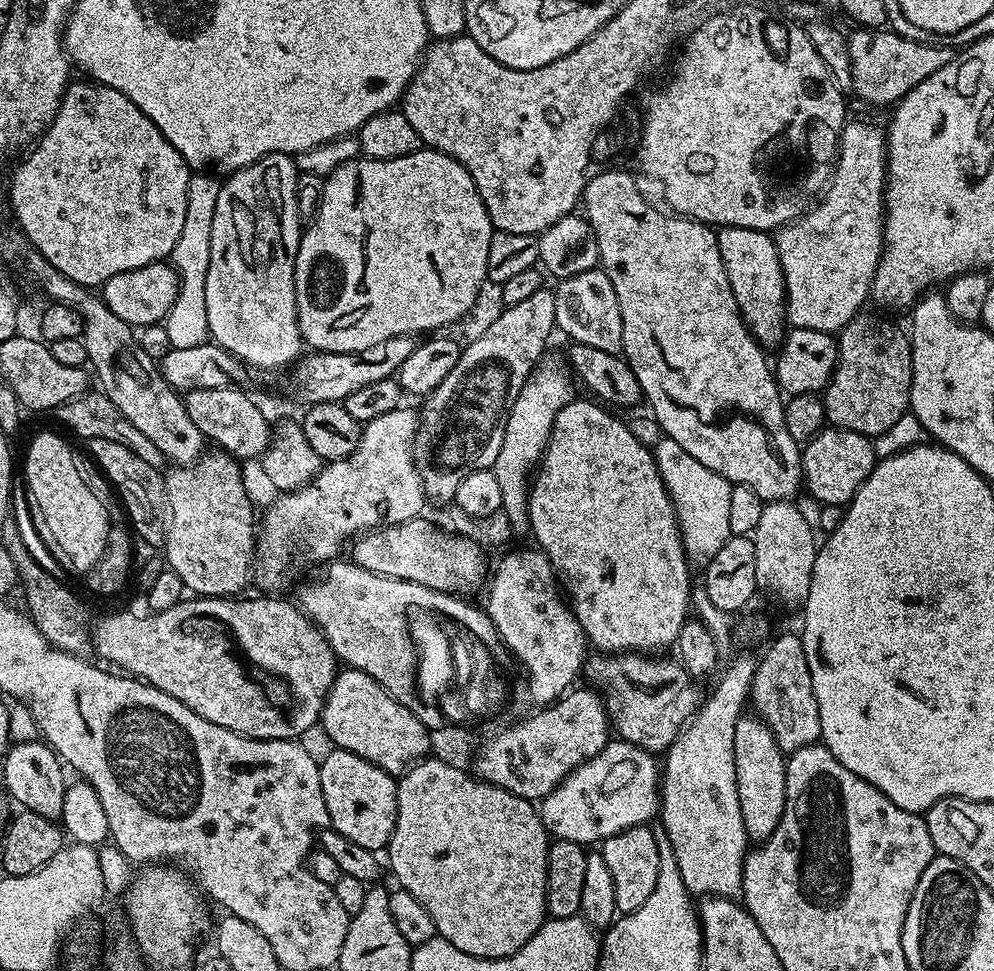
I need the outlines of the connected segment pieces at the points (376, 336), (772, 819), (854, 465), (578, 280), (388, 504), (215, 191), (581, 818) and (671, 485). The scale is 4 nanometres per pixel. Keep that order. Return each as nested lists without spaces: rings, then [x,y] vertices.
[[[421,147],[406,158],[389,160],[370,160],[357,158],[347,160],[338,166],[324,181],[320,208],[316,211],[311,224],[303,229],[296,255],[294,282],[296,283],[297,322],[303,343],[317,352],[361,352],[386,338],[411,336],[413,334],[432,334],[444,330],[447,324],[460,320],[476,304],[480,296],[480,287],[488,280],[488,255],[490,238],[493,234],[492,223],[486,214],[486,206],[470,178],[470,174],[454,158],[435,148]]]
[[[741,714],[734,726],[734,774],[749,841],[763,842],[776,829],[784,809],[787,769],[786,754],[764,721],[755,714]]]
[[[825,426],[803,445],[800,453],[800,474],[803,491],[805,493],[808,491],[817,500],[817,505],[820,506],[826,504],[847,505],[858,486],[871,474],[872,469],[876,467],[877,459],[873,441],[869,437],[858,434],[854,430]]]
[[[599,267],[591,268],[580,274],[563,277],[553,289],[555,294],[554,314],[556,328],[563,331],[568,340],[575,344],[597,347],[598,350],[605,350],[607,353],[619,355],[622,350],[622,318],[621,311],[618,310],[617,295],[614,293],[614,286],[610,283],[610,278],[604,270]]]
[[[401,406],[390,410],[390,414],[381,414],[360,429],[360,441],[354,451],[341,460],[327,461],[318,475],[308,484],[295,488],[292,492],[279,493],[276,501],[265,510],[258,520],[256,538],[255,571],[260,576],[261,589],[276,590],[288,584],[288,572],[292,576],[299,574],[311,564],[323,566],[341,555],[340,547],[366,532],[370,528],[379,528],[383,524],[397,524],[403,520],[419,517],[426,505],[424,487],[416,469],[414,445],[416,443],[416,425],[418,412],[414,407]]]
[[[192,174],[188,177],[186,222],[182,222],[182,234],[178,234],[178,242],[170,257],[180,285],[174,306],[170,306],[162,321],[173,348],[178,350],[206,344],[210,340],[206,314],[206,274],[210,267],[210,230],[214,226],[220,185],[221,181],[212,174]]]
[[[612,738],[602,751],[594,754],[594,758],[575,768],[549,796],[539,801],[538,811],[545,830],[555,839],[596,846],[622,830],[647,825],[648,819],[657,815],[661,799],[662,788],[658,783],[657,757],[647,752],[645,748],[627,744],[619,738]]]
[[[664,436],[652,449],[659,476],[675,508],[685,555],[693,561],[706,562],[731,536],[727,518],[732,485],[728,480],[708,470],[696,458],[687,454],[686,450],[683,450],[682,446],[673,439]]]

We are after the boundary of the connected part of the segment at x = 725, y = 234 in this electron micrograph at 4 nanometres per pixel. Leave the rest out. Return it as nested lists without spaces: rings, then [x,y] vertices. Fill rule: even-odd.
[[[723,225],[717,229],[716,241],[730,290],[734,294],[734,302],[738,302],[744,325],[761,345],[779,345],[786,331],[786,281],[777,256],[775,239],[768,232]]]

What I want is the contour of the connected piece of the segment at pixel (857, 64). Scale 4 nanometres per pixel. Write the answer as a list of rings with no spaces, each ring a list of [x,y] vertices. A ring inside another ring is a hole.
[[[860,28],[856,33],[848,36],[848,57],[852,67],[851,91],[854,90],[868,104],[895,105],[918,82],[926,82],[934,70],[942,70],[942,66],[949,64],[953,58],[953,49],[935,48],[935,43],[923,40],[911,40],[891,30],[873,30],[871,28]]]

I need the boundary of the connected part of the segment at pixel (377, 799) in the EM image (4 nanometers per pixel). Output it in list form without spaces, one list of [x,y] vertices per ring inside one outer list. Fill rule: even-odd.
[[[333,747],[331,751],[319,761],[322,798],[326,798],[330,827],[372,853],[387,849],[398,810],[397,777],[344,748]]]

